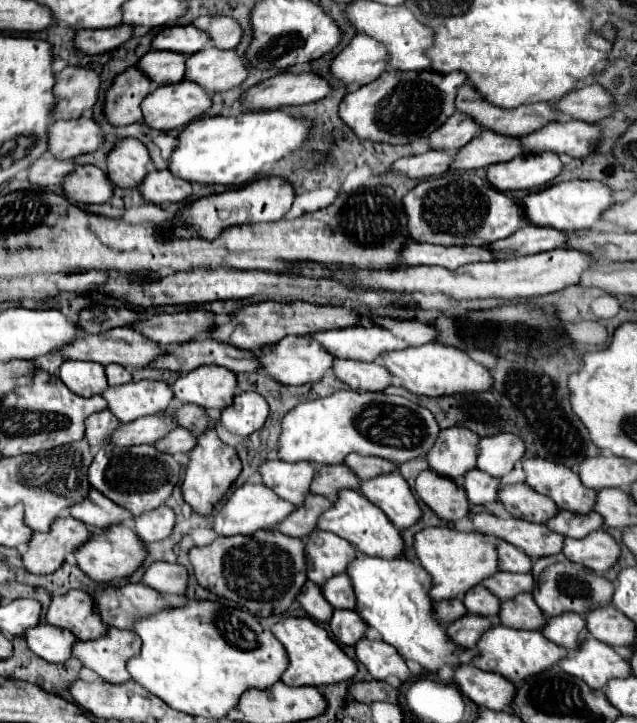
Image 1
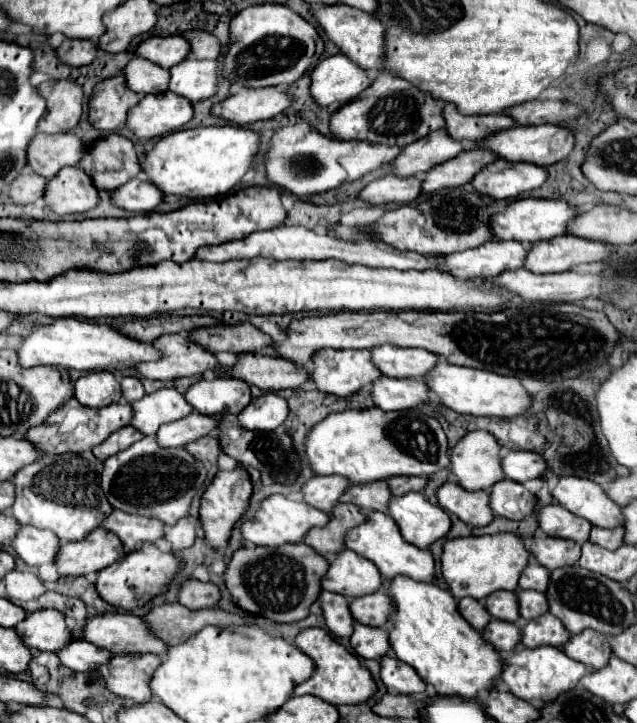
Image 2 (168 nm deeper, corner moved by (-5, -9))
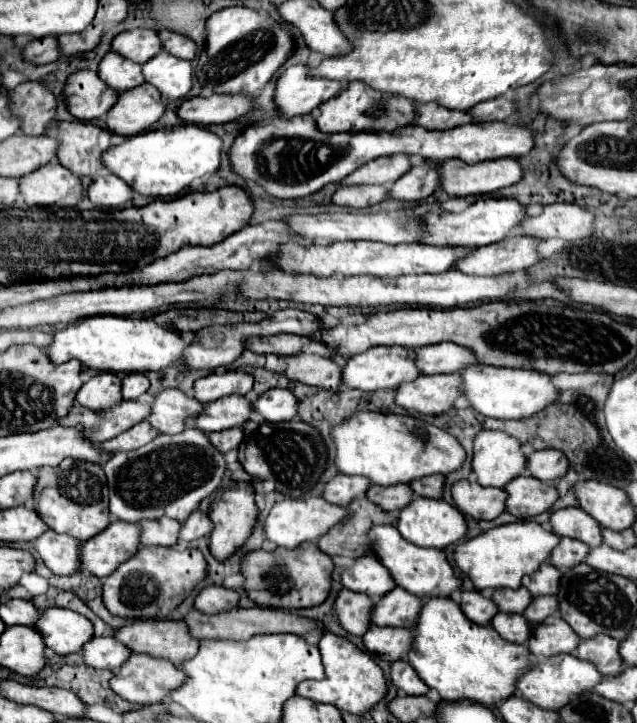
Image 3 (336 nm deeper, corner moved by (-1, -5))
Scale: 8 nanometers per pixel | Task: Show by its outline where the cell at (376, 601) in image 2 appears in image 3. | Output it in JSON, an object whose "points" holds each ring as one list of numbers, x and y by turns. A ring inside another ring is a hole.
{"points":[[395,588,393,592,375,600,371,620,375,626,399,626,411,630,419,610,421,598,405,592,403,588]]}

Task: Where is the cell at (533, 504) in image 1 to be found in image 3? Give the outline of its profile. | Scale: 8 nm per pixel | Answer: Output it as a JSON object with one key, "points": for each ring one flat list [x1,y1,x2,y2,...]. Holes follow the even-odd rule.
{"points":[[563,508,551,514,551,530,557,536,567,536,597,548,603,542,601,526,581,508]]}

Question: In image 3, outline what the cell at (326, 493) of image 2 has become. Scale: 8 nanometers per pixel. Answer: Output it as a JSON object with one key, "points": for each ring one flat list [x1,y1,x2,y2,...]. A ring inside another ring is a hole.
{"points":[[337,474,331,482,327,482,323,498,337,506,349,506,351,500,355,500,357,496,365,496,369,486,371,486,371,482,365,476]]}

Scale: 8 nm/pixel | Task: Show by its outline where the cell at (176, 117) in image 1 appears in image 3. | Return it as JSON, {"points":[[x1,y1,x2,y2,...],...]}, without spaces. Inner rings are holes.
{"points":[[141,84,121,92,121,100,107,114,107,128,119,136,137,136,155,124,165,112,165,104,157,88]]}

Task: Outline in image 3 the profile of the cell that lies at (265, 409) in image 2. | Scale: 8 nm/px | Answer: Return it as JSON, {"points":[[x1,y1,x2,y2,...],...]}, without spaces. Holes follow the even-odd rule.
{"points":[[287,388,267,390,253,402,253,408,269,422,293,420,293,416,297,416,297,400,293,398,293,392]]}

